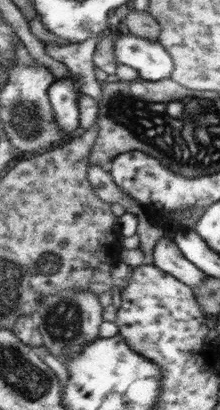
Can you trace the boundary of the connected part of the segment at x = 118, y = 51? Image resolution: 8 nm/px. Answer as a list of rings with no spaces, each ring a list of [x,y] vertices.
[[[123,29],[118,31],[114,40],[116,62],[135,69],[140,80],[161,81],[170,78],[173,61],[158,42],[142,39]]]

